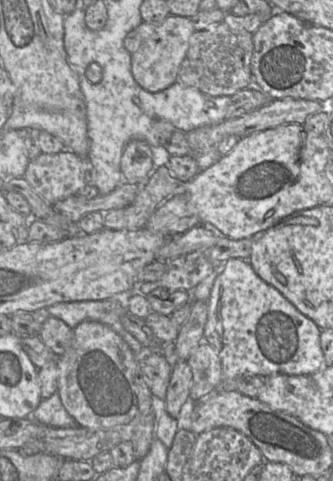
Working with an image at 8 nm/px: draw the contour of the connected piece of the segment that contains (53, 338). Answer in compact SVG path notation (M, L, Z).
M49 317L39 337L58 356L57 394L78 427L111 429L130 424L137 418L139 395L145 394L139 359L111 327L86 320L71 328L63 320Z

